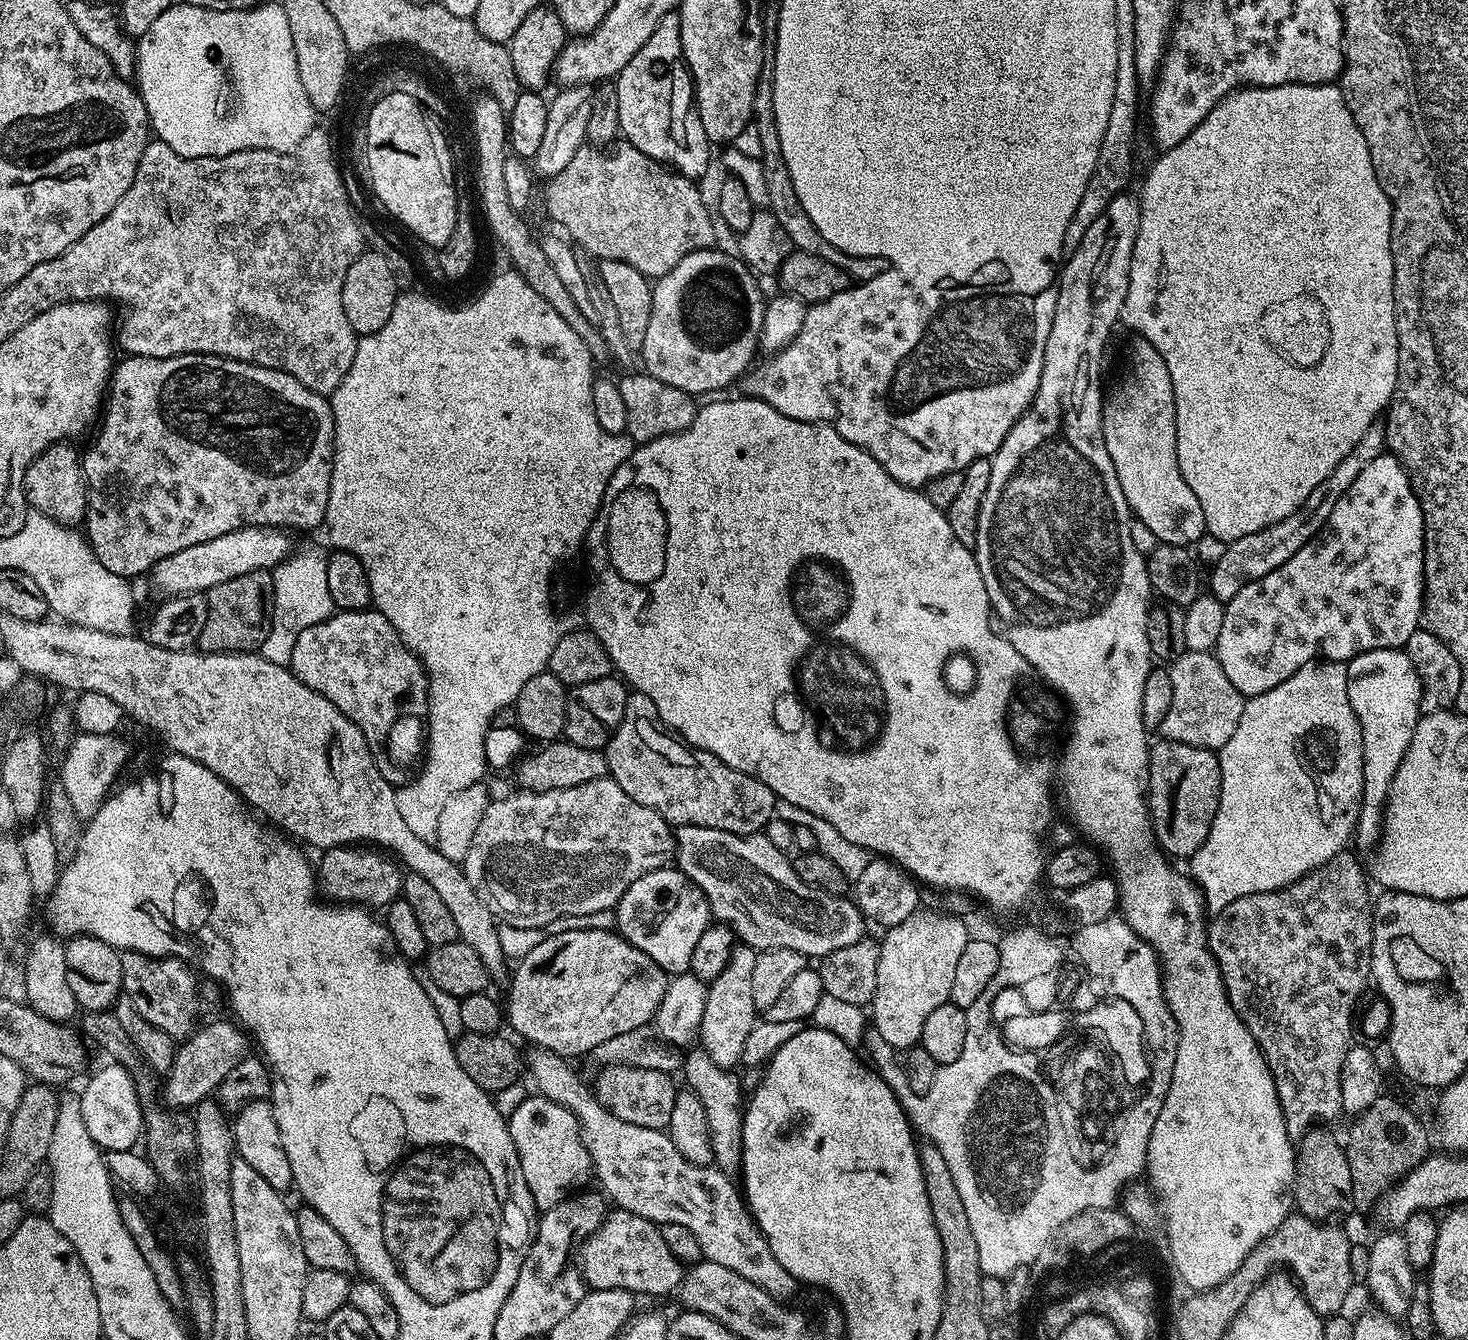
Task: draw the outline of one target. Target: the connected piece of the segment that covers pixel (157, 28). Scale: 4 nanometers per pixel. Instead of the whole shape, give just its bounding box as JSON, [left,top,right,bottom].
[135,2,318,158]

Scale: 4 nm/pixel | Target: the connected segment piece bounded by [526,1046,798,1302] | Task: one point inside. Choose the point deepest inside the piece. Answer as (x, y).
(640, 1169)

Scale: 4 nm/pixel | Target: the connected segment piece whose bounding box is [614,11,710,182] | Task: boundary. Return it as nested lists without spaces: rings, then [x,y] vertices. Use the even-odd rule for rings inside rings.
[[[679,11],[666,14],[662,22],[650,34],[646,46],[626,62],[626,66],[615,77],[616,93],[618,94],[618,122],[620,123],[620,136],[632,147],[642,150],[650,158],[671,166],[681,176],[696,182],[705,174],[710,161],[710,145],[706,138],[706,130],[702,130],[702,122],[696,113],[694,103],[694,81],[692,73],[688,71],[688,64],[684,61],[682,38],[680,37]]]

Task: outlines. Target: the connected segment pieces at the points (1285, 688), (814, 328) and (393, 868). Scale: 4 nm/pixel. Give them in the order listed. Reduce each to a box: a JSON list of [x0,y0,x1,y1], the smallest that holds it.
[[1190,658,1362,914],[742,250,1062,489],[318,846,404,910]]

